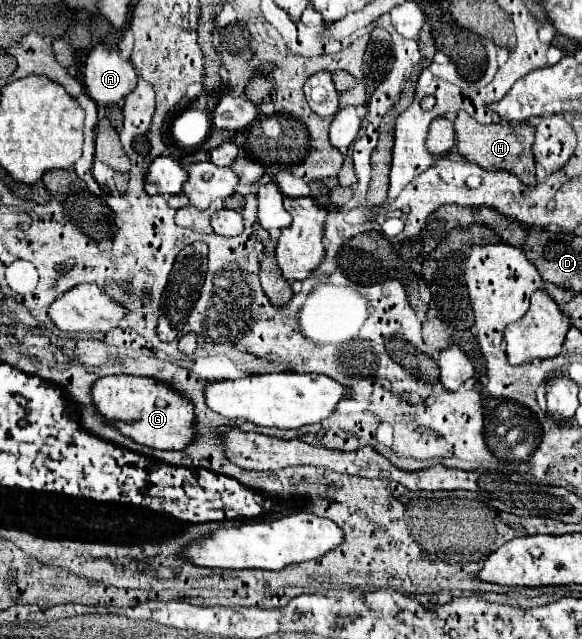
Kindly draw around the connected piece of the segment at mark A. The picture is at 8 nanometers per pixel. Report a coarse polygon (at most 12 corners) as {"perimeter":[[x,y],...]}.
{"perimeter":[[98,44],[86,58],[92,100],[118,104],[136,88],[136,70],[118,48]]}

